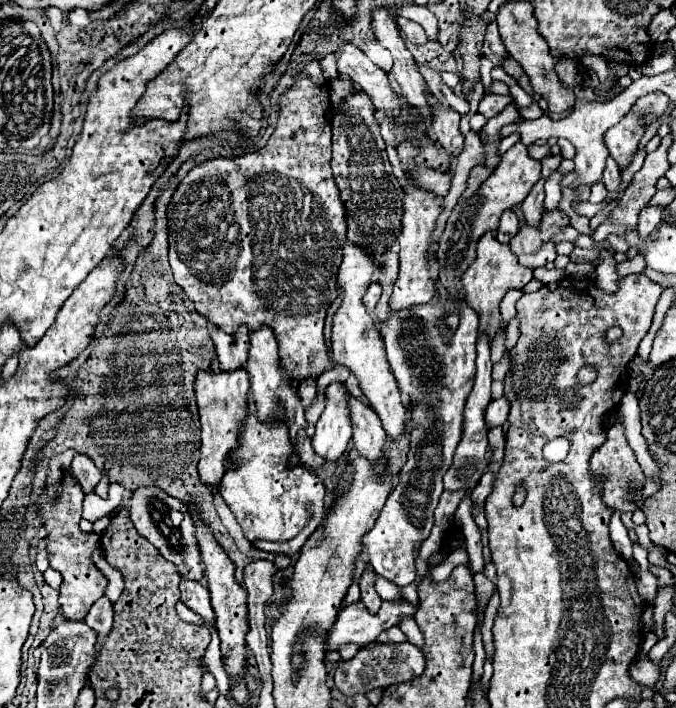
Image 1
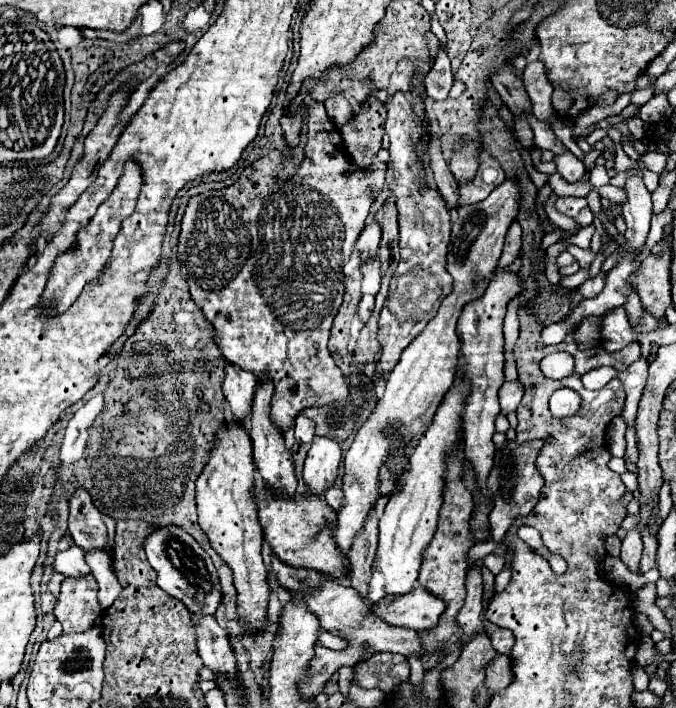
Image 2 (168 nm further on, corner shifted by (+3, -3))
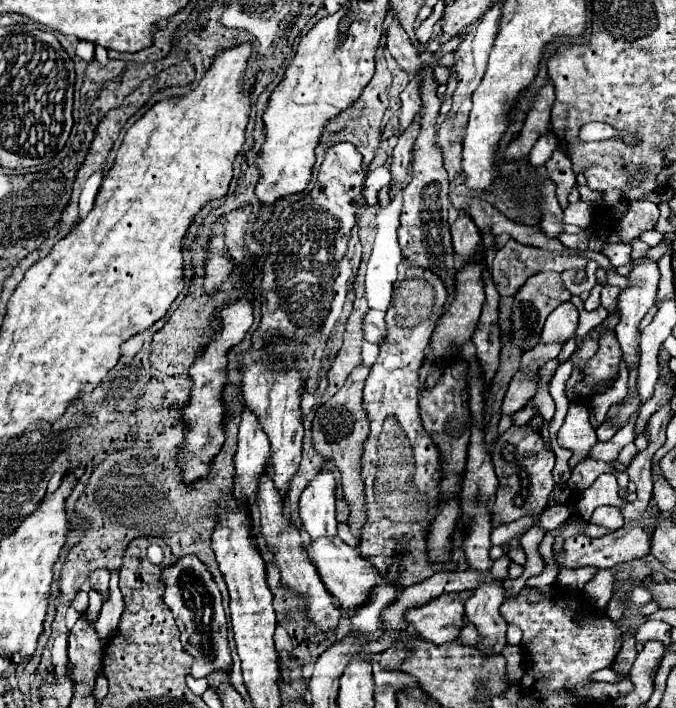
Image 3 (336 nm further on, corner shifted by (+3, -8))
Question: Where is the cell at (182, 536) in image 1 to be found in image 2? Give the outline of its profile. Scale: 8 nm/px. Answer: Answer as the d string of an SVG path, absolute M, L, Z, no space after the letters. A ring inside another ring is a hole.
M176 526L158 528L146 540L144 548L148 554L150 566L156 570L156 584L172 598L184 602L190 614L194 616L212 616L216 614L222 602L222 590L218 582L216 568L210 556L200 548L200 544L184 530Z

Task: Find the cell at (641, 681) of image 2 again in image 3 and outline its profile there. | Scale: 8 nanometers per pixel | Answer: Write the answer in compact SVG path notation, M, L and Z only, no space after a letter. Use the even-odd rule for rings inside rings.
M605 668L592 674L592 680L597 682L616 683L617 680L629 678L627 675L616 675L611 668Z

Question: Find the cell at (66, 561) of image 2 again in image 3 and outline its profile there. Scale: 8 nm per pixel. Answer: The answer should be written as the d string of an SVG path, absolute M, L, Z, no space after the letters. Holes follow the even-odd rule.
M90 589L88 591L88 597L90 597L90 605L88 605L88 619L90 621L96 621L98 619L98 615L100 615L100 607L102 607L102 595L98 593L98 591L94 591L94 589Z

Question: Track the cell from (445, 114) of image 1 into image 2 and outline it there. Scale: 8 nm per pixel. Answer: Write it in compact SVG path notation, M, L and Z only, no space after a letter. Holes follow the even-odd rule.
M462 142L460 150L452 154L450 170L452 170L458 184L474 180L476 170L478 170L476 154L478 154L478 144L476 142Z

